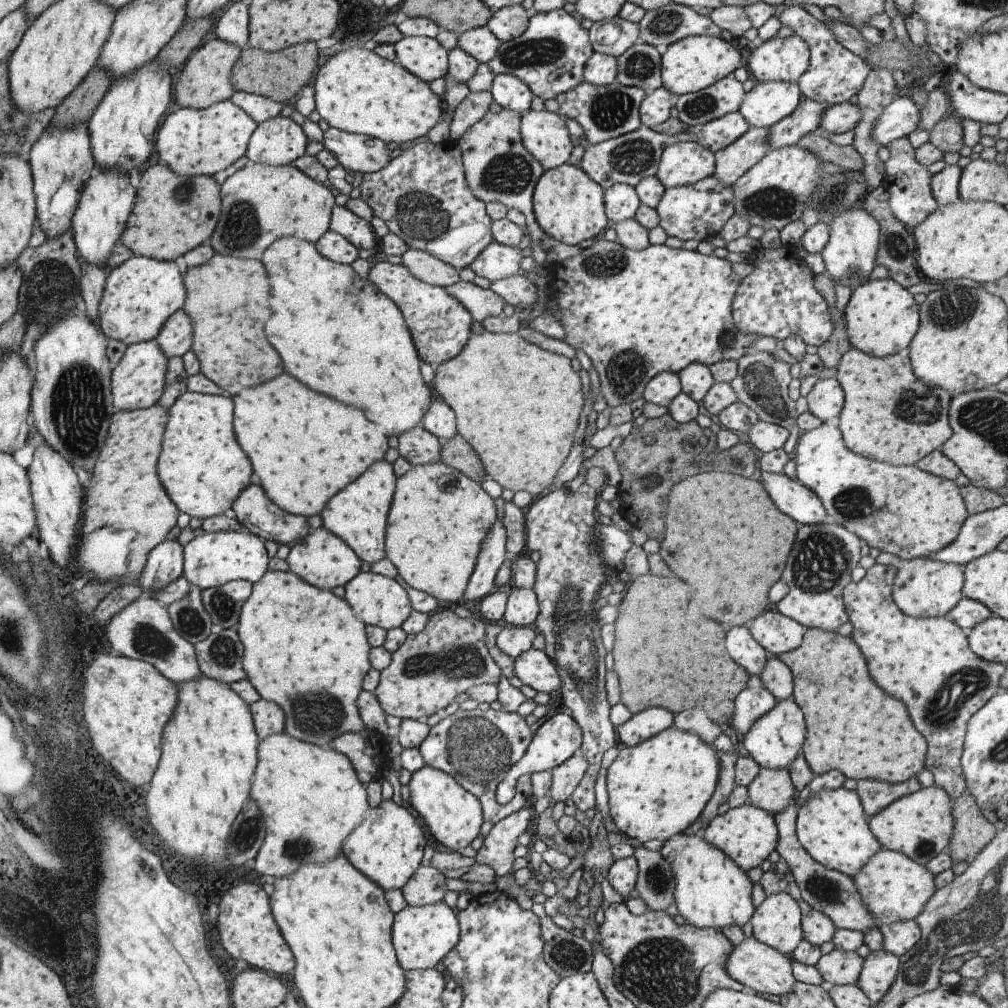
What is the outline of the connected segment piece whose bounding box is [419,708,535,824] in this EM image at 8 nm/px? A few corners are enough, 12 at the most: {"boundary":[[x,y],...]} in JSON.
{"boundary":[[458,710],[419,746],[496,824],[531,806],[496,800],[533,735],[516,713]]}

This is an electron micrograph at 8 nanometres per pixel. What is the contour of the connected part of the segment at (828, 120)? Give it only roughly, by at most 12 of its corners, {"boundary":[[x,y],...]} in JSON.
{"boundary":[[857,104],[829,106],[820,128],[832,134],[855,130],[861,119]]}

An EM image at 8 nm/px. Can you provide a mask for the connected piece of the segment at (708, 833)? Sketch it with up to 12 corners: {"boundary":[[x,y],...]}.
{"boundary":[[749,802],[716,815],[704,838],[745,871],[761,866],[779,834]]}

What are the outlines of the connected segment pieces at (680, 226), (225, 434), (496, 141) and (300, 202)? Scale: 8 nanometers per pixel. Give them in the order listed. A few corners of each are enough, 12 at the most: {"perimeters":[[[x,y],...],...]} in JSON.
{"perimeters":[[[714,174],[668,187],[655,208],[680,240],[708,240],[735,213]],[[232,397],[168,412],[159,479],[180,512],[226,513],[255,480]],[[489,110],[457,143],[472,194],[526,217],[545,170],[522,144],[522,114]],[[248,161],[220,187],[216,253],[315,243],[336,192],[296,165]]]}

